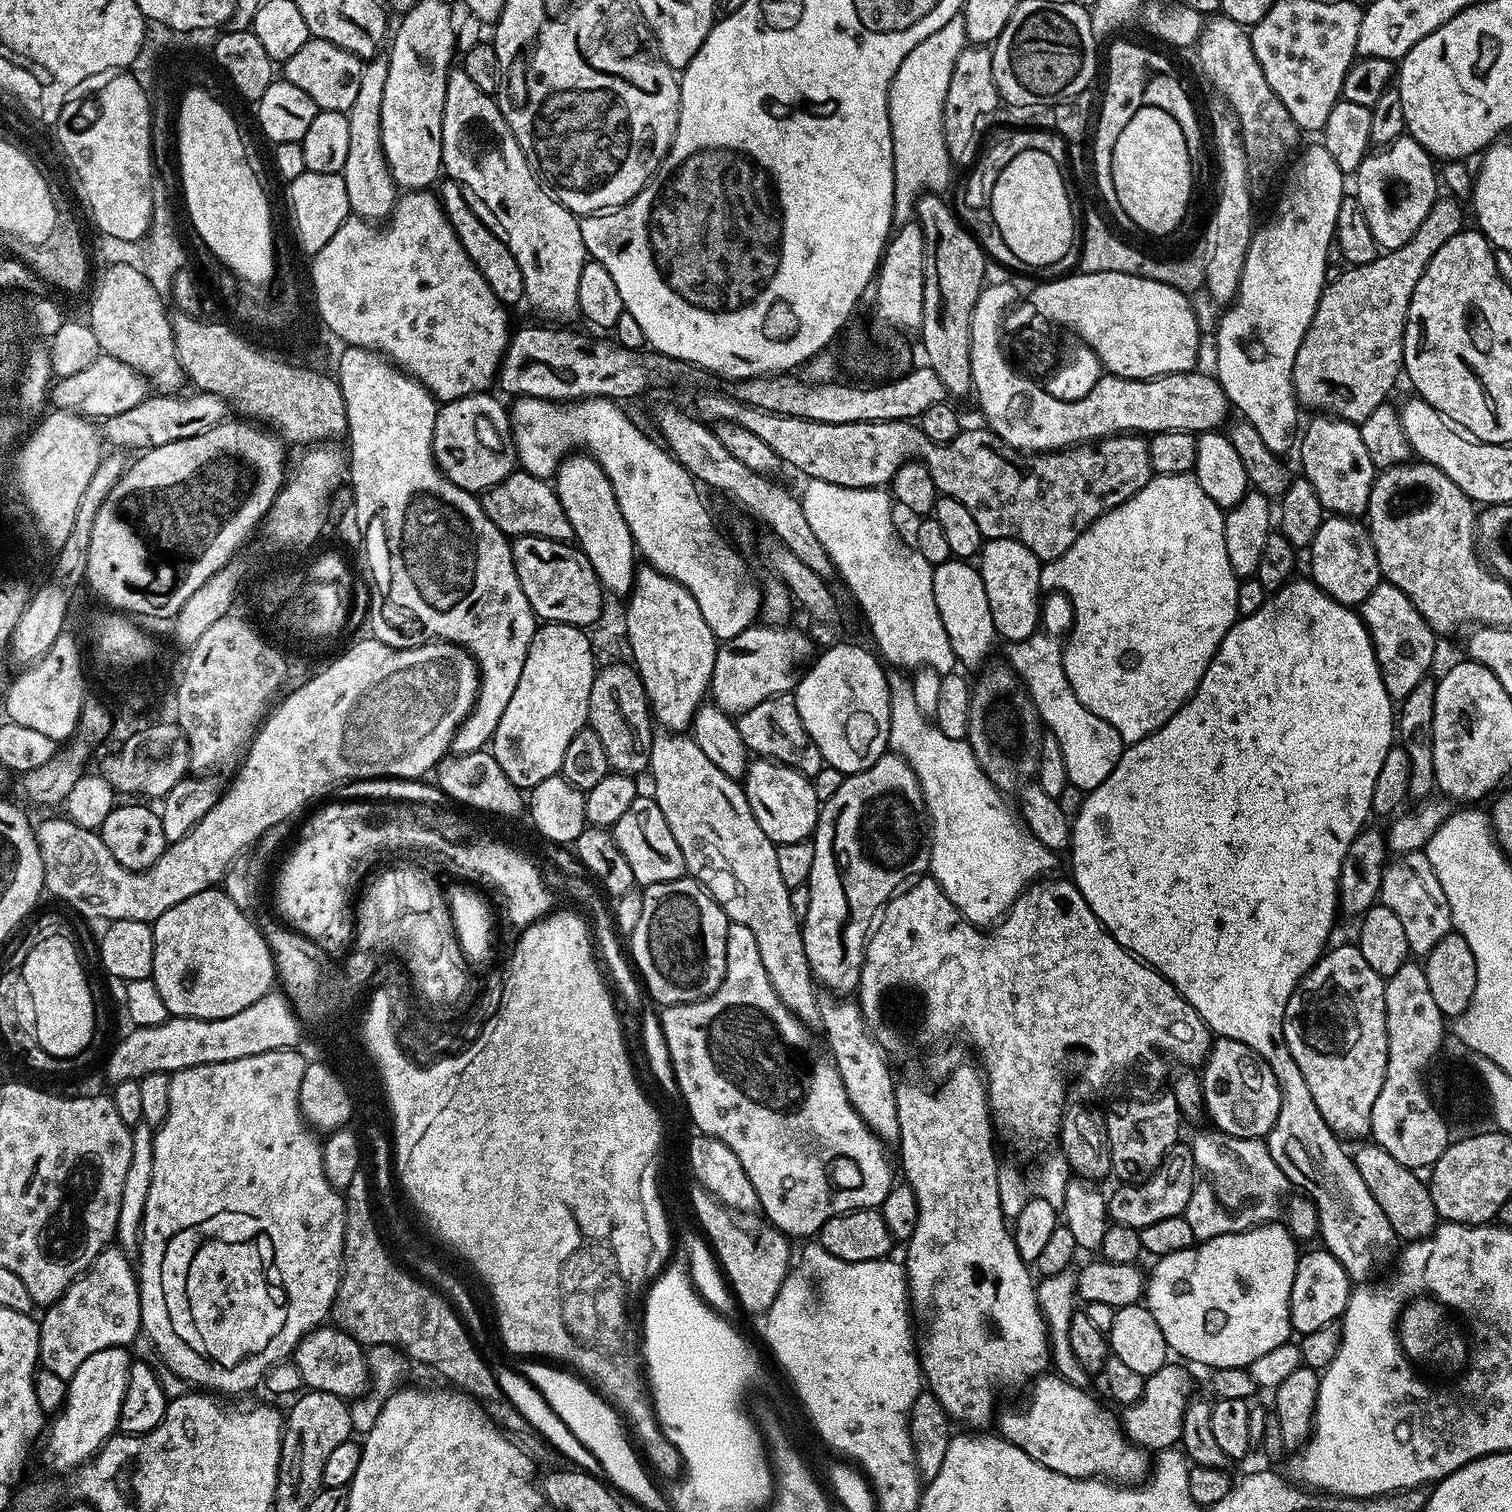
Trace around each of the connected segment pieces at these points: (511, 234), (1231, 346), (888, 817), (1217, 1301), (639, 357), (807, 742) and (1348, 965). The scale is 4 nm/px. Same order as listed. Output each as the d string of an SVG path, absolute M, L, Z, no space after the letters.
M456 66L449 71L442 114L443 171L447 179L463 184L477 201L480 199L484 203L483 211L490 220L492 215L491 223L498 229L499 235L503 236L504 245L510 250L510 254L514 254L518 270L522 270L526 304L544 316L575 317L578 312L578 278L582 278L582 266L589 259L582 242L580 220L569 208L562 206L538 179L530 157L524 153L518 138L512 133L512 127L508 125L505 109L500 109L492 100L495 99L489 93L478 90L478 86L474 86L474 82L466 78L463 67Z
M1316 142L1302 152L1299 153L1300 161L1292 172L1292 181L1289 182L1276 213L1252 233L1252 241L1246 250L1246 262L1242 266L1238 294L1236 299L1223 309L1214 333L1214 375L1224 393L1228 395L1229 405L1235 411L1237 408L1240 411L1237 413L1252 423L1254 430L1258 430L1262 442L1266 442L1270 450L1281 454L1287 453L1286 450L1291 444L1293 447L1294 437L1297 435L1298 401L1292 385L1294 358L1298 358L1298 346L1302 346L1302 338L1306 338L1306 330L1314 318L1320 296L1324 292L1324 275L1330 265L1328 247L1333 247L1338 206L1346 195L1346 173L1338 170L1338 162L1334 162L1330 150L1326 150L1323 143Z
M885 754L874 762L874 766L845 775L834 798L823 801L811 842L814 866L810 866L807 883L810 910L802 917L806 962L810 962L812 978L821 989L829 988L833 997L846 998L860 987L864 948L884 905L913 878L923 877L932 862L928 811L924 809L918 778L908 763L895 754Z
M1280 1222L1259 1224L1254 1228L1246 1229L1242 1233L1222 1234L1221 1237L1210 1238L1209 1240L1197 1243L1195 1247L1186 1250L1178 1250L1174 1254L1166 1254L1155 1261L1156 1264L1146 1276L1146 1307L1150 1314L1154 1314L1154 1322L1162 1330L1162 1338L1166 1338L1169 1349L1181 1356L1181 1361L1192 1364L1205 1364L1208 1370L1214 1368L1225 1368L1234 1366L1235 1368L1248 1368L1255 1359L1267 1354L1270 1350L1275 1350L1278 1346L1289 1343L1293 1339L1292 1323L1290 1322L1290 1290L1294 1286L1294 1274L1300 1261L1301 1253L1296 1252L1298 1241L1292 1235L1292 1231Z
M520 328L517 332L515 329L500 363L498 388L500 384L501 390L509 392L512 398L533 396L571 402L601 396L625 402L643 394L644 376L660 384L684 384L687 380L705 379L704 369L695 364L671 360L661 352L624 348L608 340L591 340L580 332L567 332L564 328Z
M795 695L771 696L766 702L758 702L758 706L739 713L736 725L749 753L757 757L790 766L809 778L816 776L818 770L826 766L818 746L814 746L810 734L806 734L806 726L802 726Z
M1355 943L1340 944L1329 947L1321 956L1317 964L1304 976L1300 984L1294 990L1290 1002L1286 1006L1284 1015L1284 1037L1286 1046L1290 1046L1290 1054L1294 1054L1294 1062L1298 1062L1298 1070L1302 1070L1302 1078L1306 1078L1306 1086L1310 1086L1310 1095L1314 1097L1314 1103L1322 1113L1322 1118L1330 1126L1330 1130L1341 1138L1349 1136L1352 1142L1367 1137L1372 1130L1372 1115L1374 1114L1374 1098L1382 1090L1382 1082L1386 1078L1386 1062L1388 1061L1388 1031L1386 1030L1386 998L1384 997L1385 977L1374 974L1374 969L1362 958L1362 950Z

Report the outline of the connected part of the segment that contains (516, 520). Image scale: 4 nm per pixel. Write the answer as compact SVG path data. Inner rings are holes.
M512 472L502 482L498 482L498 486L483 493L482 503L490 522L494 522L494 526L498 526L498 530L502 530L509 538L541 536L565 542L573 539L570 518L566 518L566 510L562 510L562 502L555 487L548 480L540 480L529 472Z

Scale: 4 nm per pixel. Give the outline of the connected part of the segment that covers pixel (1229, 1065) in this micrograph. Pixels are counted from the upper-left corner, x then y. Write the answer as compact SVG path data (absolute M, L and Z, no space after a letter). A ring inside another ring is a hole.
M1225 1036L1213 1039L1208 1050L1208 1058L1202 1065L1202 1083L1204 1086L1204 1111L1207 1119L1212 1119L1211 1127L1217 1132L1238 1138L1258 1139L1267 1137L1274 1126L1280 1109L1280 1087L1274 1078L1274 1070L1250 1046L1234 1042L1234 1038Z

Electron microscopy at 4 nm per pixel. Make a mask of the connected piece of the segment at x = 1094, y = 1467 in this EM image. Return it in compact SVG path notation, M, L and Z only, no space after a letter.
M1041 1374L1032 1381L1032 1397L1025 1408L1008 1408L999 1413L999 1435L1018 1450L1030 1454L1058 1474L1090 1480L1103 1478L1125 1486L1136 1486L1150 1475L1150 1456L1124 1433L1121 1417L1103 1408L1087 1387L1071 1384L1059 1374Z

